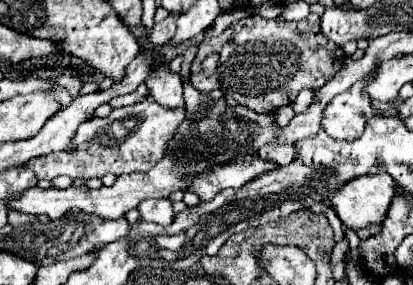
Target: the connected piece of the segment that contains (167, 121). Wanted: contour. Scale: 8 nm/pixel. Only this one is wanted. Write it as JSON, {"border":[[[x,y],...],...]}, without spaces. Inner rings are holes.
{"border":[[[141,101],[129,107],[113,109],[105,119],[93,117],[91,121],[79,125],[77,135],[73,139],[75,151],[61,151],[35,157],[25,167],[31,167],[39,179],[55,179],[59,175],[69,175],[73,179],[91,179],[91,177],[103,177],[105,173],[123,175],[123,173],[147,171],[155,163],[159,163],[159,159],[163,159],[167,143],[175,137],[185,117],[187,117],[185,107],[167,109],[155,101]],[[101,133],[107,135],[109,139],[107,143],[99,141]]]}

